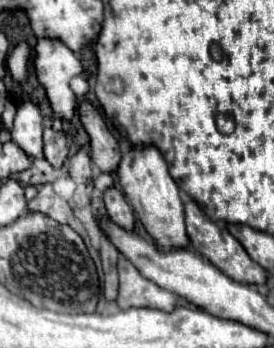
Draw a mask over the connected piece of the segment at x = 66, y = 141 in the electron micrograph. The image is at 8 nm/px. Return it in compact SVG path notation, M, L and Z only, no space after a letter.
M52 128L44 130L44 156L54 166L60 168L70 152L70 138L66 132L56 132Z

